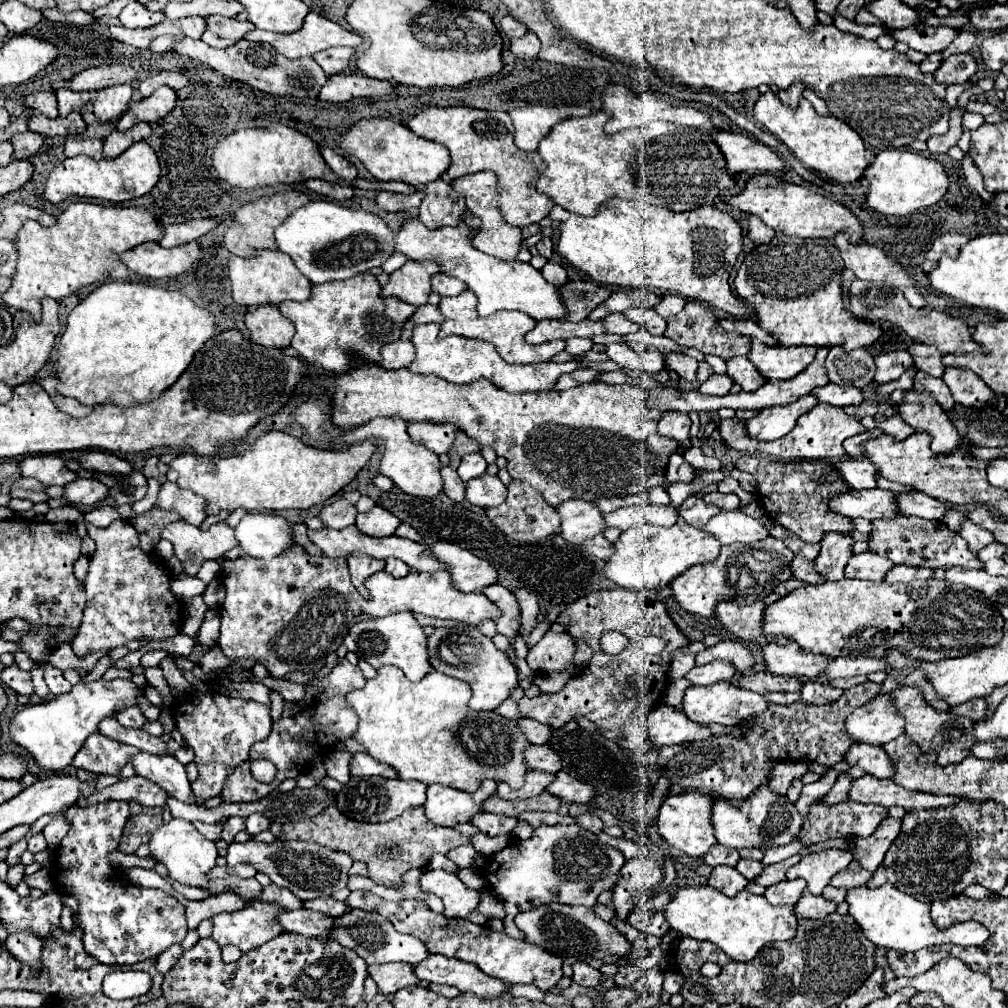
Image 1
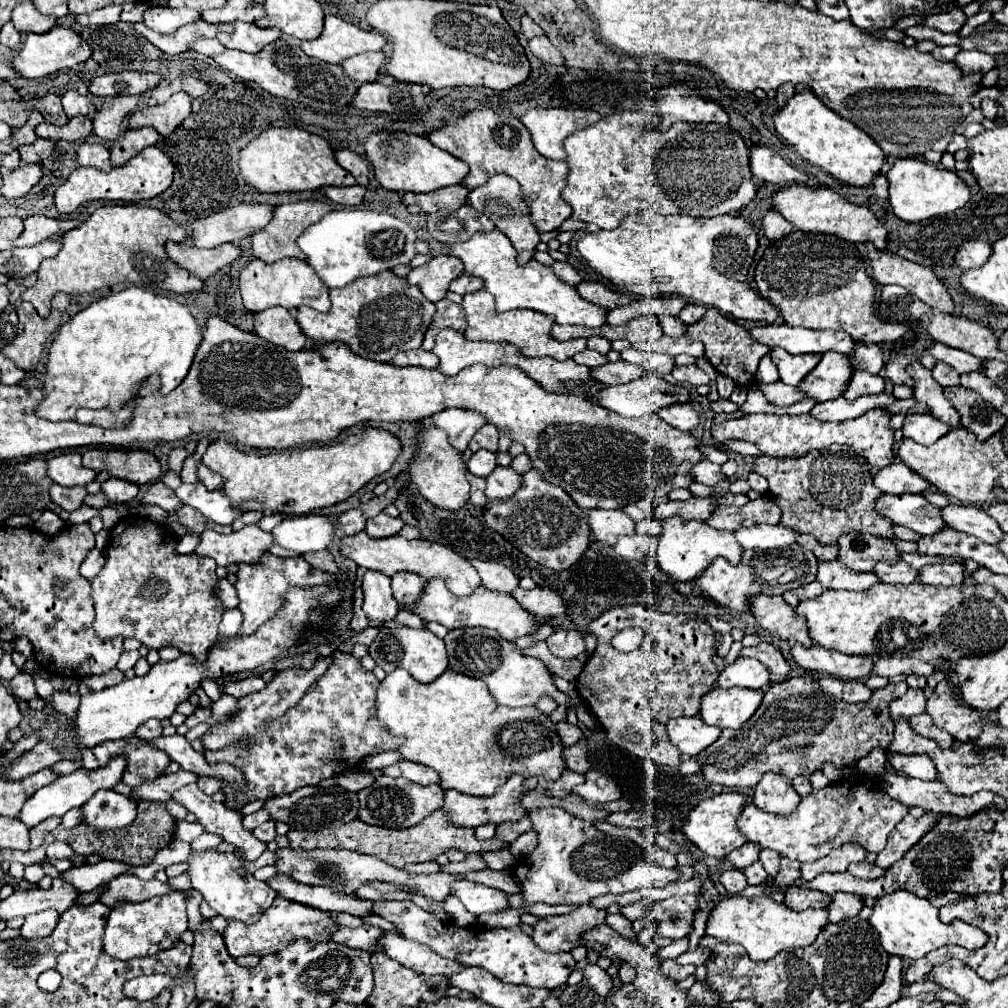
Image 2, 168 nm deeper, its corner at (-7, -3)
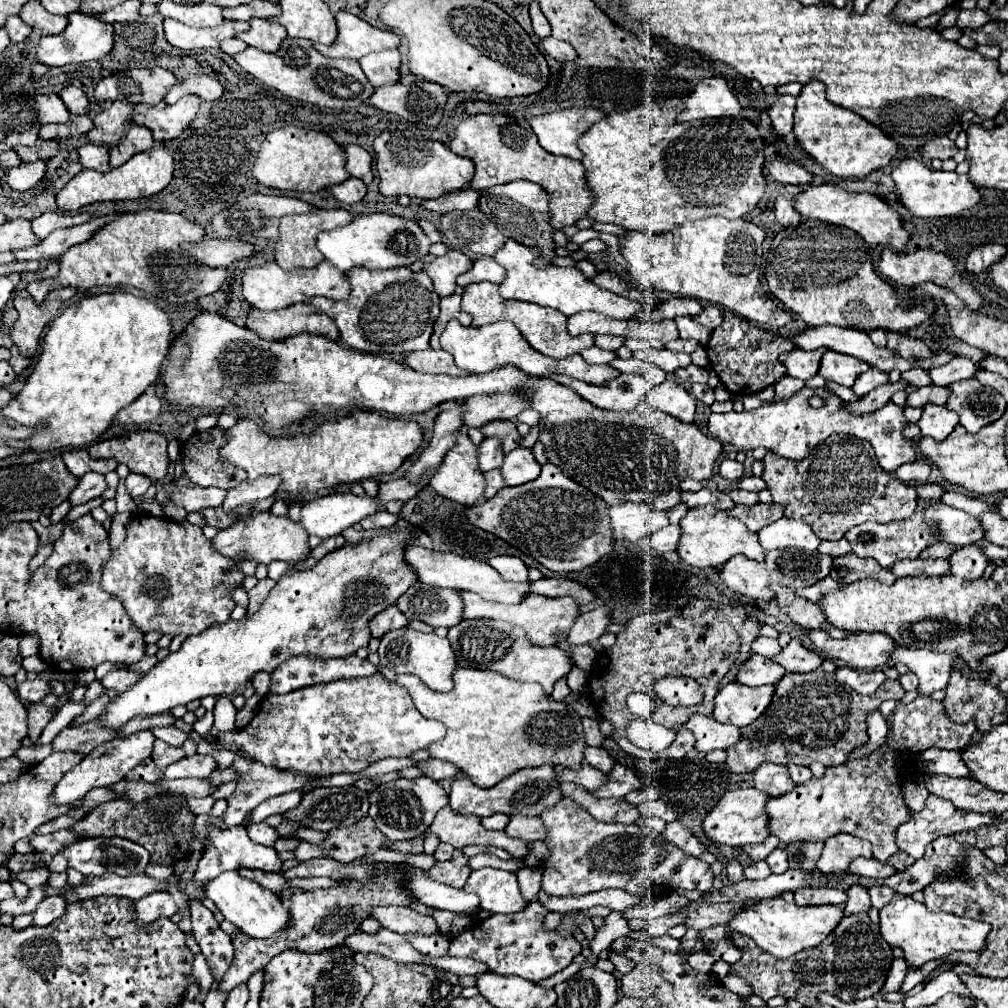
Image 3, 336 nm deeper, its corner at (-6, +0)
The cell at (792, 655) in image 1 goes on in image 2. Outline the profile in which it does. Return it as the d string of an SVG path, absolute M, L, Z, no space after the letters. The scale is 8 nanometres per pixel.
M797 643L791 649L793 659L807 671L827 673L839 679L867 679L873 671L873 659L869 655L845 655L841 651L825 649L819 645L803 647Z

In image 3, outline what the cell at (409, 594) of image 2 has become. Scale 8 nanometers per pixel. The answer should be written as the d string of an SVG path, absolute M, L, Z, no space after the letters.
M420 582L412 584L408 592L398 598L396 606L404 616L408 616L408 620L422 620L432 628L450 628L462 620L462 600L458 592Z

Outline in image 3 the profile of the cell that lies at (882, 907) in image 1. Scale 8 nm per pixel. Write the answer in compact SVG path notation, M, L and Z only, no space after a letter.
M896 894L886 906L880 910L880 932L882 938L890 946L898 946L904 950L904 958L912 966L922 966L930 960L938 960L940 956L946 956L954 950L974 950L980 952L986 948L986 934L990 932L990 924L962 918L948 912L930 912L924 904L912 900L910 896Z

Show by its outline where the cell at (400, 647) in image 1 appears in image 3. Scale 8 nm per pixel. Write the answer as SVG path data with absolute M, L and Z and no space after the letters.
M398 628L386 632L386 636L380 638L378 654L382 666L392 668L394 672L418 676L434 692L448 692L452 688L452 672L456 668L456 656L450 648L448 638L440 638L434 632L422 634L412 628Z

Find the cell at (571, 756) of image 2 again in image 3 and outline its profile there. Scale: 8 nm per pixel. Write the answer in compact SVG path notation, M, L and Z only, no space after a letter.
M586 746L584 762L590 764L590 766L594 766L594 768L598 768L598 770L602 770L602 772L610 772L612 766L616 764L612 760L612 756L604 748L590 748L590 746Z

